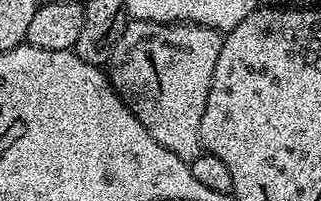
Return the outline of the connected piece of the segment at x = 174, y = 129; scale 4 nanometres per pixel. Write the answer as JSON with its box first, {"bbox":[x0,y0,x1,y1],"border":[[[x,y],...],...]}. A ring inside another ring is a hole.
{"bbox":[106,19,224,164],"border":[[[132,19],[128,24],[128,28],[122,33],[122,37],[118,37],[118,45],[114,45],[114,53],[108,58],[106,74],[109,83],[116,91],[116,96],[130,109],[130,113],[134,113],[134,117],[138,117],[138,121],[142,121],[146,133],[150,133],[150,137],[154,137],[154,141],[158,141],[158,145],[170,149],[170,153],[174,153],[174,157],[178,157],[183,163],[191,164],[192,160],[202,154],[200,146],[202,113],[206,113],[206,97],[210,97],[210,81],[214,81],[214,65],[218,65],[218,53],[222,49],[223,44],[224,35],[209,27],[173,25],[171,23],[155,23],[154,21]]]}

